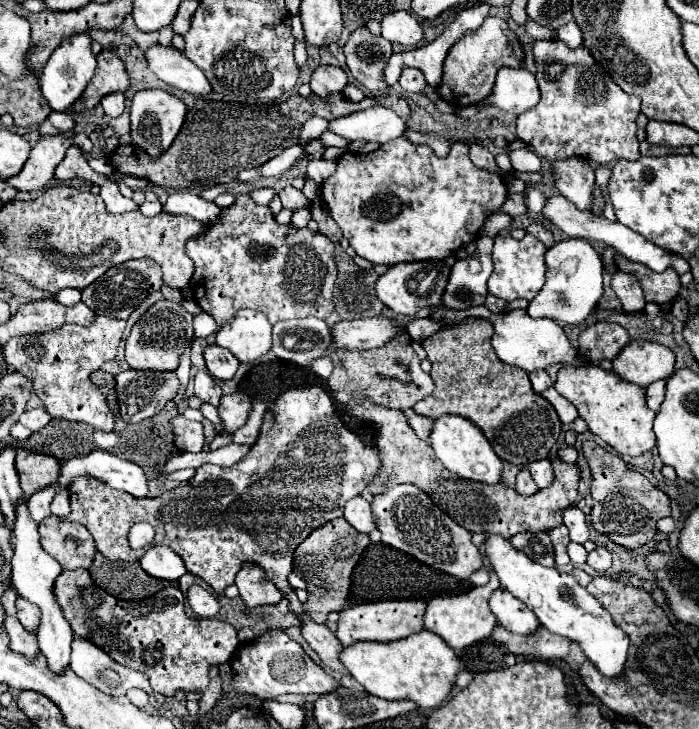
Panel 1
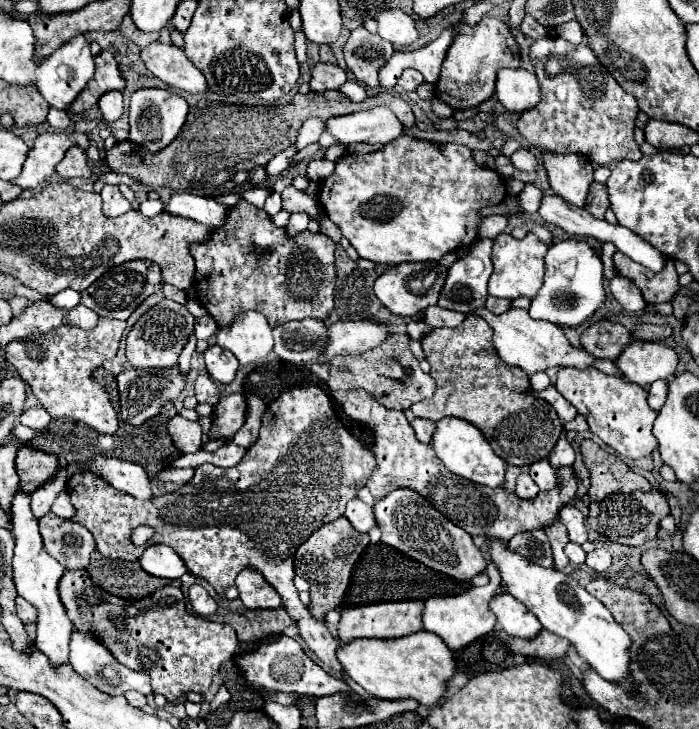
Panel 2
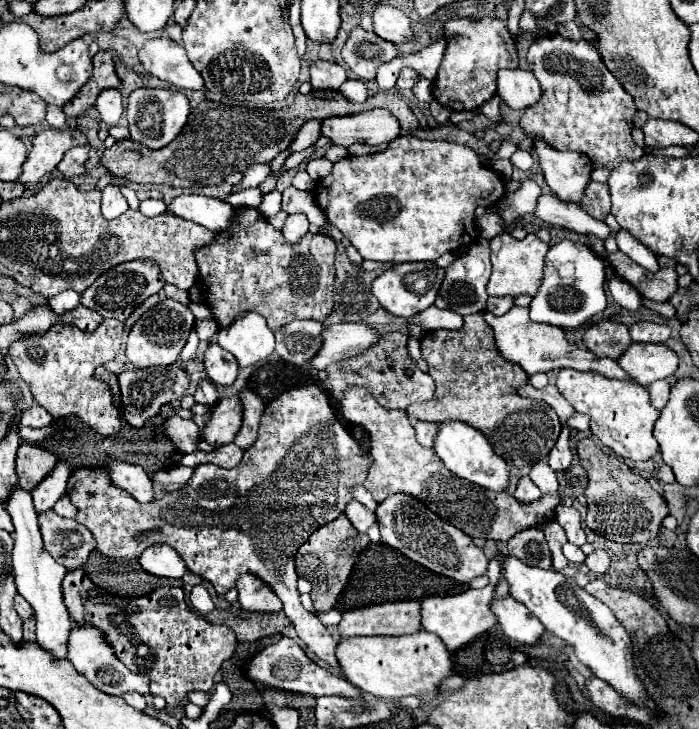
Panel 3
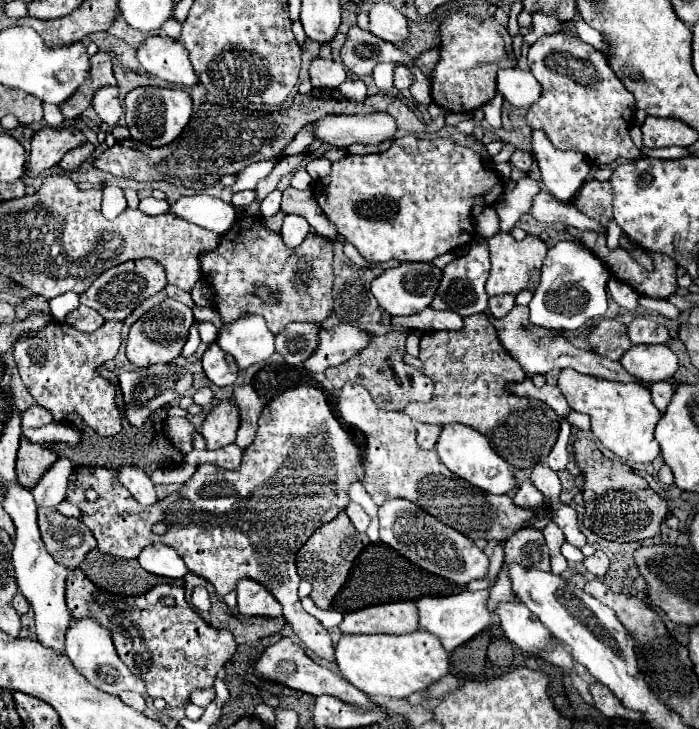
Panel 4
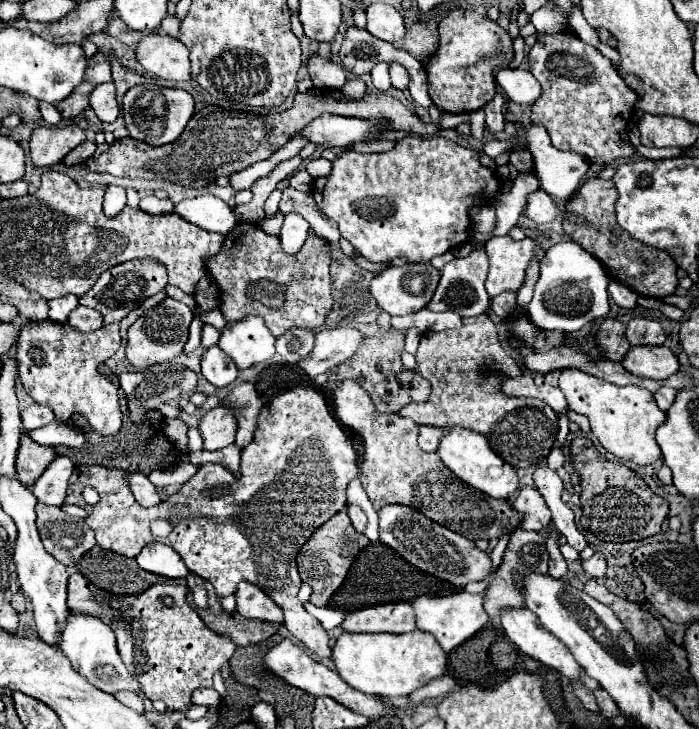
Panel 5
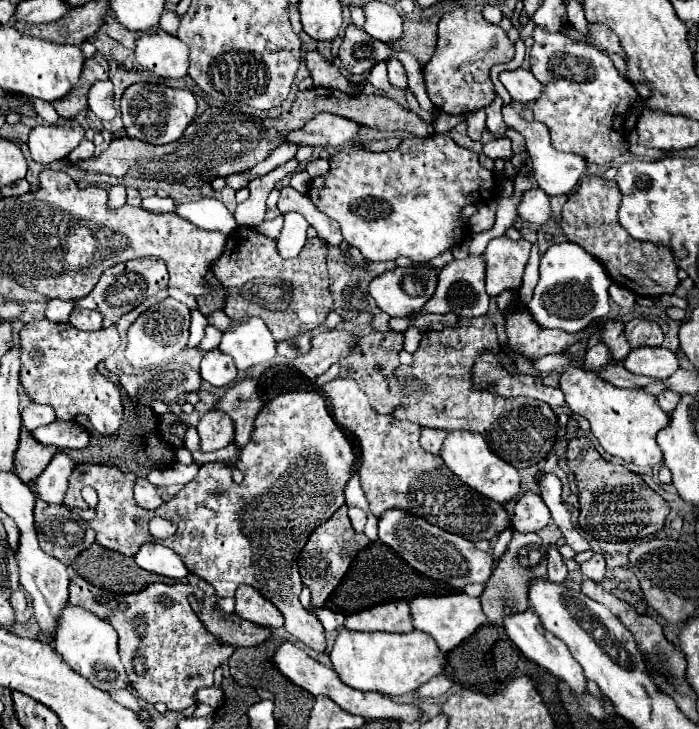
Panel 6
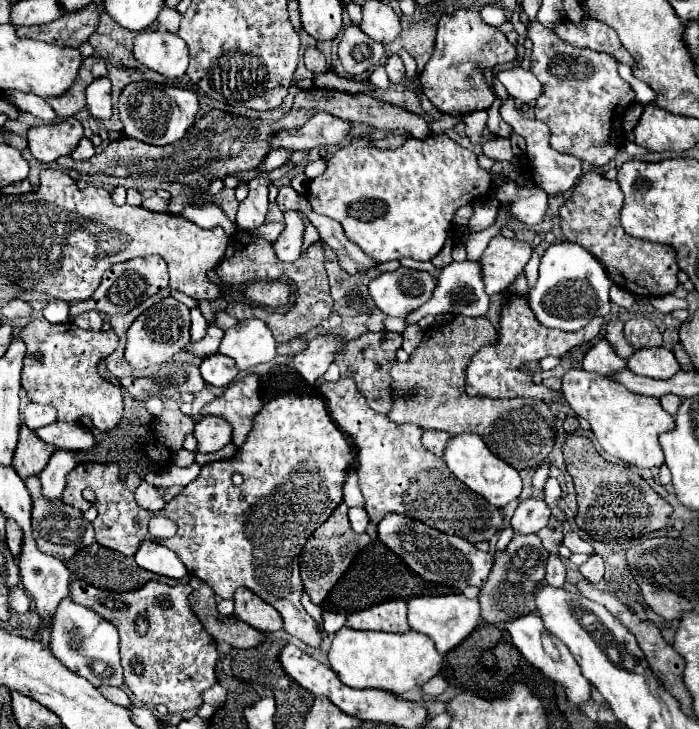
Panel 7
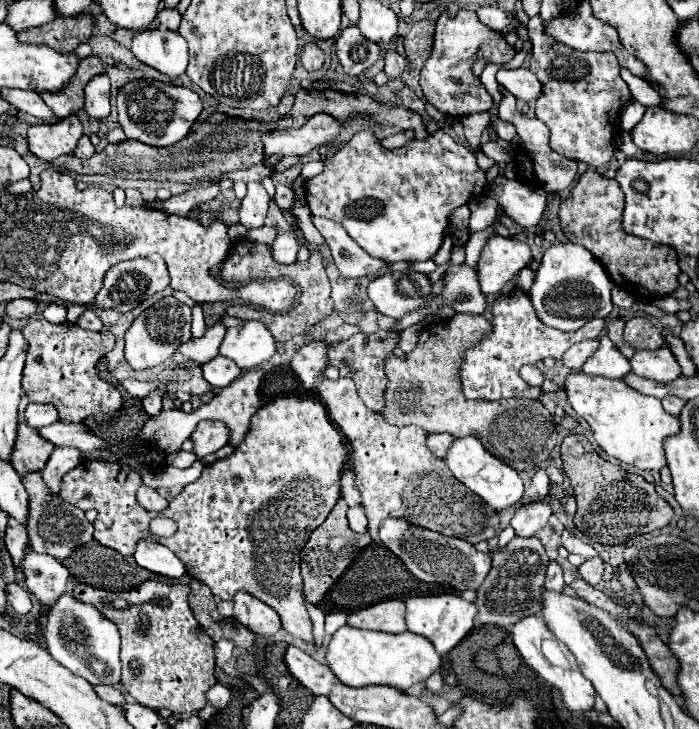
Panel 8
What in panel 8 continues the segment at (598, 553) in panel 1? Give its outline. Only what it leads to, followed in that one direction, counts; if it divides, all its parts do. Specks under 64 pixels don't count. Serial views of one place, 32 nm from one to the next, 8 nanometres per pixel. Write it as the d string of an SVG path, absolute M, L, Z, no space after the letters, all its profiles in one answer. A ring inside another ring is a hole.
M598 556L592 558L592 560L586 560L586 562L578 568L582 580L586 580L586 582L592 584L592 586L598 586L598 582L602 580L602 564L604 564L604 562L602 562Z

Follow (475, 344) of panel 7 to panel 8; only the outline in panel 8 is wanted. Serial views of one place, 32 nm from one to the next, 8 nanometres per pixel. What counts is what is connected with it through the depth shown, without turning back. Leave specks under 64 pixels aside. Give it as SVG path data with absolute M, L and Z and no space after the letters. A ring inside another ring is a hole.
M456 314L450 320L434 322L420 332L418 344L406 356L392 352L384 362L388 384L384 390L384 408L380 414L388 424L394 426L418 426L430 434L446 432L454 438L474 436L484 448L522 472L540 466L556 444L556 422L554 416L538 400L508 398L508 400L468 400L462 394L458 380L460 348L472 344L480 332L488 328L488 320L476 314Z

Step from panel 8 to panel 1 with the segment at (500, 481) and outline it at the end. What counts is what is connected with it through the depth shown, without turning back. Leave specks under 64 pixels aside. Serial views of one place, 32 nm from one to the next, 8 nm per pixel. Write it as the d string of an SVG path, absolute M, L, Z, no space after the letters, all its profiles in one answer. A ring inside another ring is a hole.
M452 414L440 416L438 420L434 420L434 430L428 442L434 448L436 456L442 460L442 464L450 472L458 474L460 478L468 478L484 484L498 484L502 480L502 468L504 468L502 460L496 456L490 442L482 434L482 430L474 426L470 420L462 416L452 416Z

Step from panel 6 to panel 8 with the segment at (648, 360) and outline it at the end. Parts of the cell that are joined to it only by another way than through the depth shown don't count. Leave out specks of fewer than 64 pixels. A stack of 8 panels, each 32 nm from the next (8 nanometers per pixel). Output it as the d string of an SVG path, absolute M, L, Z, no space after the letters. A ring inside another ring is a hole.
M668 348L640 350L632 356L630 366L636 376L642 376L654 382L664 382L664 384L674 382L682 374L674 354Z

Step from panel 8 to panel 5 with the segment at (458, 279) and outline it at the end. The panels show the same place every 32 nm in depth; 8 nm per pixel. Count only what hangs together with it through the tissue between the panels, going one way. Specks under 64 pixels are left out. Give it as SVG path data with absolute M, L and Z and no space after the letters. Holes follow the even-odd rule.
M474 250L466 258L454 258L452 262L448 262L442 268L438 288L432 296L432 300L426 304L426 308L432 312L448 312L450 310L450 312L460 314L462 318L486 314L490 308L490 298L488 298L486 288L484 288L486 272L488 272L488 258L486 258L484 250Z

